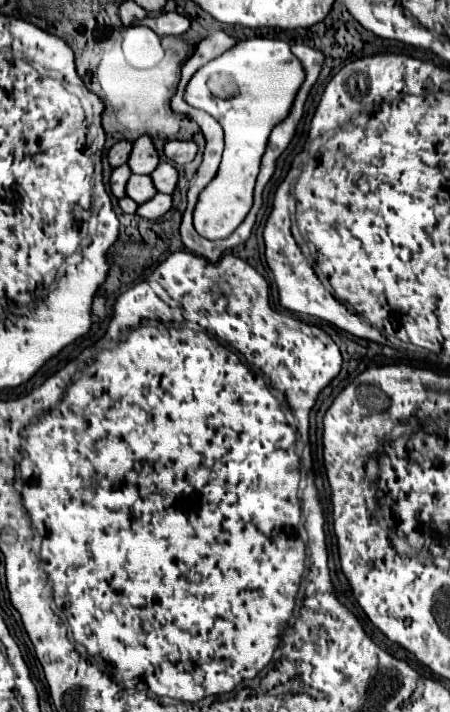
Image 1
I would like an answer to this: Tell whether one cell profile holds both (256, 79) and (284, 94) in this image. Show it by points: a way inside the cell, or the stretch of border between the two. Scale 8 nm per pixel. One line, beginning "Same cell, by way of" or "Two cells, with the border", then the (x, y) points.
Same cell, by way of (270, 89)

